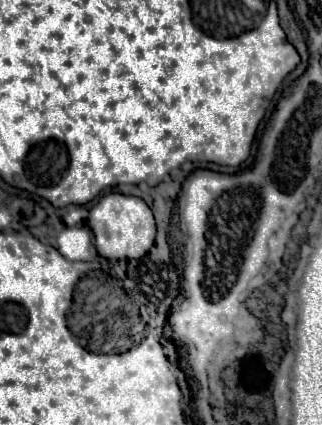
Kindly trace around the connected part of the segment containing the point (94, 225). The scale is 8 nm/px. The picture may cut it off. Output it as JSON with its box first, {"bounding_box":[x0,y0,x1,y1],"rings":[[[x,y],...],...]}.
{"bounding_box":[87,194,155,260],"rings":[[[105,194],[91,210],[87,218],[89,228],[95,234],[95,248],[109,260],[133,260],[149,252],[155,242],[155,218],[151,208],[137,196]]]}

